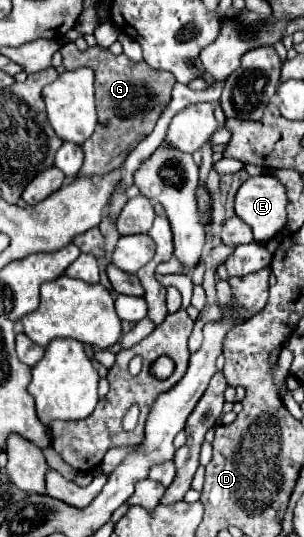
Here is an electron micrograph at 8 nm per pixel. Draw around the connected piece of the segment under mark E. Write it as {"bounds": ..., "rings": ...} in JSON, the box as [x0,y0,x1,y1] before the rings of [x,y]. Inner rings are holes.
{"bounds":[235,175,285,243],"rings":[[[273,175],[249,177],[235,197],[235,213],[253,229],[257,243],[273,239],[285,227],[285,205],[285,187]]]}

